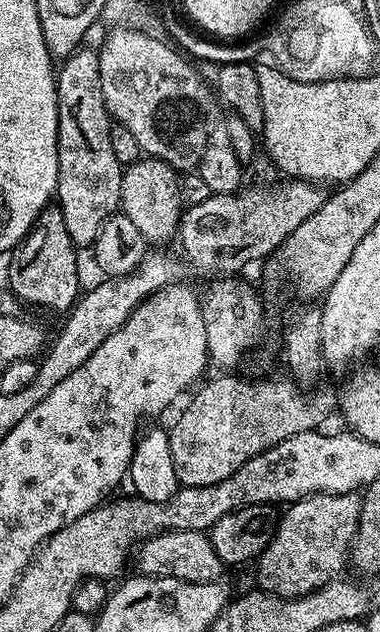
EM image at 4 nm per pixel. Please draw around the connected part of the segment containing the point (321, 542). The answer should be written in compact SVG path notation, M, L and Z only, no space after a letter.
M358 492L303 496L285 509L277 521L277 531L269 537L266 548L256 561L259 589L276 596L306 596L328 581L335 579L342 567L347 567L350 545L358 532L362 497Z

